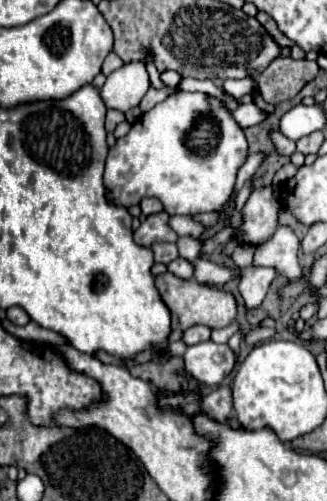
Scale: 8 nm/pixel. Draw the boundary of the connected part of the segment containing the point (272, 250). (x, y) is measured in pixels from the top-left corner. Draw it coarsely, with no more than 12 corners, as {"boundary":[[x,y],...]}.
{"boundary":[[290,226],[256,248],[252,266],[300,280],[300,240]]}

